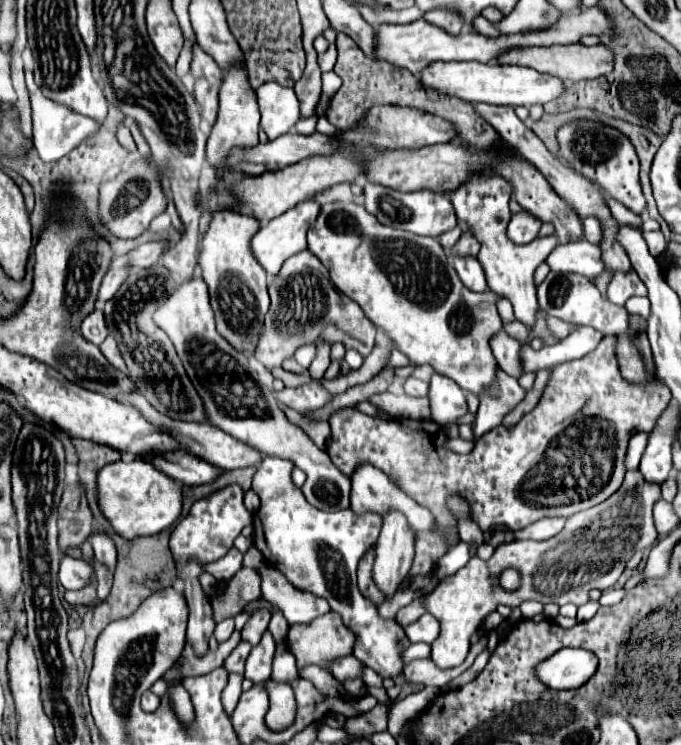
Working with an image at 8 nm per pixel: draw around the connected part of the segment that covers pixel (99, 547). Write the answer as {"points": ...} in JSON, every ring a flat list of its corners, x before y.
{"points":[[92,533,90,541,92,541,92,547,94,547,96,561,106,565,110,571,114,571,114,567,116,567,116,547,110,541,110,537,104,535,104,533]]}

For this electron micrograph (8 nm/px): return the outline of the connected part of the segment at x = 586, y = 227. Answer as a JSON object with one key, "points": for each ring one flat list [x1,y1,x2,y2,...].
{"points":[[586,217,586,219,583,220,583,232,586,241,590,241,590,243,598,243,600,237,602,237,602,229,600,229,598,219,594,219,594,217]]}

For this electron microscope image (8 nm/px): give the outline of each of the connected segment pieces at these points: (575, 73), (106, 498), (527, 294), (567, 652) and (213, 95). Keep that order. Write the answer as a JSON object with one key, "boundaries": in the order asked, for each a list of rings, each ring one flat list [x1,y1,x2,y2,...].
{"boundaries":[[[582,43,572,45,552,45,552,47,512,47,504,51,498,61,498,65,522,65,532,67,540,73,560,77,562,81,584,81,584,79,596,79,600,75,606,75,612,71,612,55,610,49,604,45,586,47]],[[144,459,116,461,98,471,98,507,112,529,124,539,156,535,174,525,182,511,182,489,168,475,154,469]],[[484,171,484,173,470,175,460,187,450,191,450,201,454,205,456,219,462,221,482,245,478,253,478,261,486,273,488,287,498,295,504,295,514,305,514,315,518,321,532,327,538,309,534,271,546,259,546,255,556,247,558,239,552,233,546,237,536,237,532,243,526,245,512,243,506,235,506,227,510,221,510,209,508,209,510,195,512,195,512,187,502,175]],[[560,649,542,661,536,673,540,681,544,681,550,689,562,691,582,687,596,673,596,667,596,655,586,649]],[[198,45,194,47,192,73,196,77,196,101,202,107,202,117,212,125,218,115,218,89,222,85,222,71]]]}

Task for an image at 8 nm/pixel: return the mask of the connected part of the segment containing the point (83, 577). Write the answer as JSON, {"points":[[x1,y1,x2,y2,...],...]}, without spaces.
{"points":[[62,557,60,561,60,573,58,579,64,585,64,589,84,589,94,575,94,569,90,563,84,559,74,559,74,557]]}

